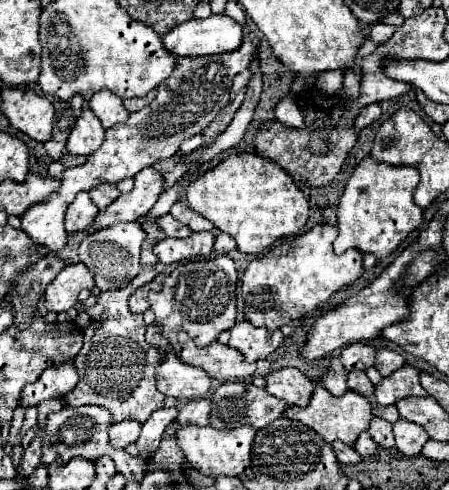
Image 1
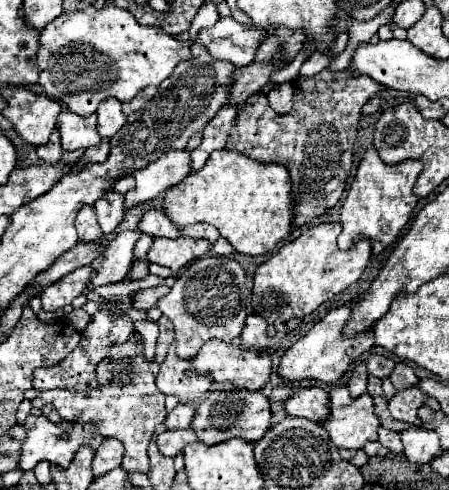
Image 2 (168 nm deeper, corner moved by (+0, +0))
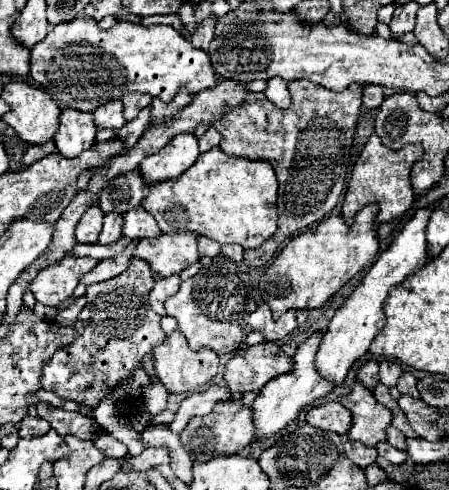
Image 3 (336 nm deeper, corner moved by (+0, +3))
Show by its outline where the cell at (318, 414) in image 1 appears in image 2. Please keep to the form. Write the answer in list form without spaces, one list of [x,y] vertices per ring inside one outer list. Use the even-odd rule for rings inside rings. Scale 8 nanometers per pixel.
[[[331,387],[331,411],[321,425],[331,433],[335,447],[363,449],[367,441],[377,439],[377,429],[381,425],[373,411],[373,397],[363,393],[351,397],[347,387]]]

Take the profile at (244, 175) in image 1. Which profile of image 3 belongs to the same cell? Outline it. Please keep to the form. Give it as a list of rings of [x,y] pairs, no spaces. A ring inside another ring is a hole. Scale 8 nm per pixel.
[[[213,148],[201,154],[179,178],[151,184],[141,206],[155,216],[161,232],[195,232],[219,244],[257,248],[277,228],[275,202],[277,180],[269,162],[233,158],[221,148]]]

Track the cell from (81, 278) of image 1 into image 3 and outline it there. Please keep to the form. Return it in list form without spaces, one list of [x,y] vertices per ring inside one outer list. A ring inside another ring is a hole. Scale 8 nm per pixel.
[[[67,254],[55,264],[43,268],[31,282],[31,292],[35,294],[37,302],[45,306],[59,306],[67,300],[79,284],[83,272],[95,268],[95,259],[91,257],[73,256]]]

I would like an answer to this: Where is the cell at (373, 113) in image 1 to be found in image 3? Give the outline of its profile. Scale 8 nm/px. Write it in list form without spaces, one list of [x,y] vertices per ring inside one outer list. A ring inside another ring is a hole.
[[[363,86],[363,104],[367,108],[379,108],[383,102],[383,88],[381,86]]]

